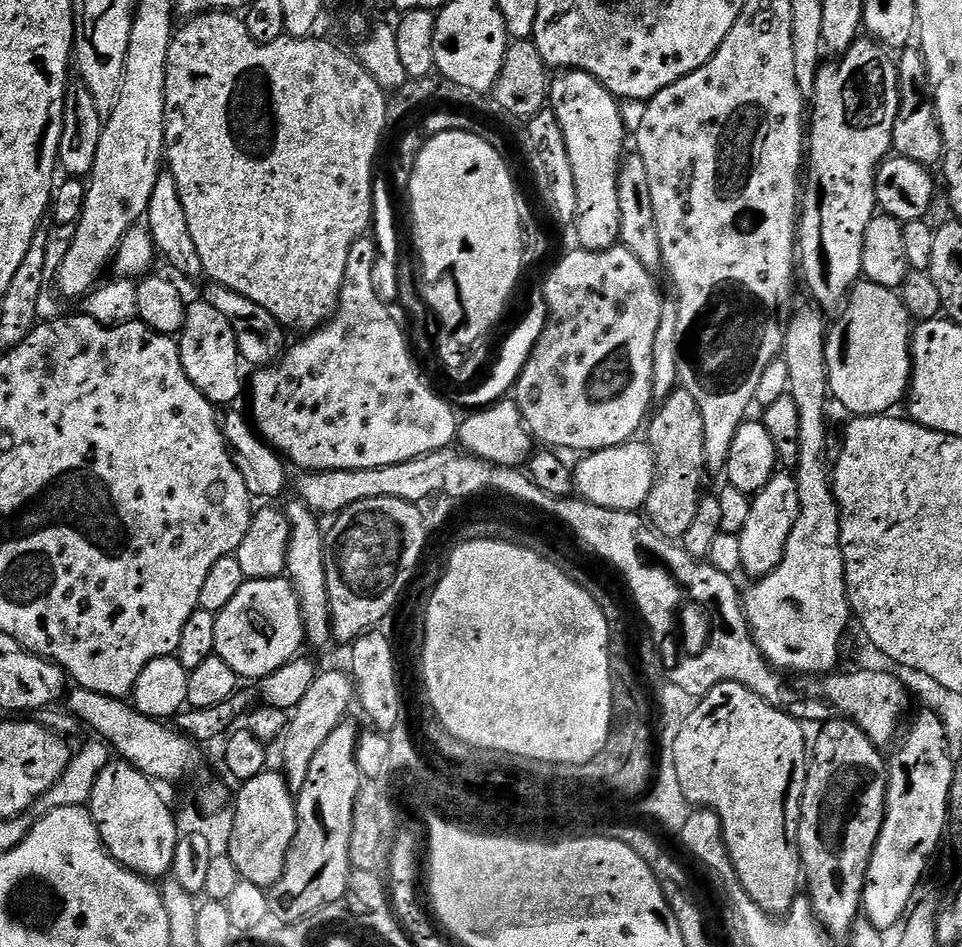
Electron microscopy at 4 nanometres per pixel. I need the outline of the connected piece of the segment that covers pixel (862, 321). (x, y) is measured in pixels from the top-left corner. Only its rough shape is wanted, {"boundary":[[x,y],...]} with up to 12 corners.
{"boundary":[[864,280],[827,333],[829,393],[853,417],[903,405],[914,321]]}

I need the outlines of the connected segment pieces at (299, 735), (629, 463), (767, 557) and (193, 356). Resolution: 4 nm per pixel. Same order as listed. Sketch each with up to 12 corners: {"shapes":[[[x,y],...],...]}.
{"shapes":[[[321,671],[282,737],[282,775],[305,791],[313,762],[349,719],[357,681]],[[629,442],[589,452],[576,489],[634,512],[656,484],[656,453]],[[779,471],[738,534],[741,569],[769,576],[800,521],[800,485]],[[192,302],[182,366],[214,406],[246,388],[236,325]]]}

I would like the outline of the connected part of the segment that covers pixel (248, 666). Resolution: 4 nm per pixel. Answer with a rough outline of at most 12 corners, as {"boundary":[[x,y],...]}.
{"boundary":[[287,578],[245,579],[216,618],[215,655],[248,682],[305,644]]}

